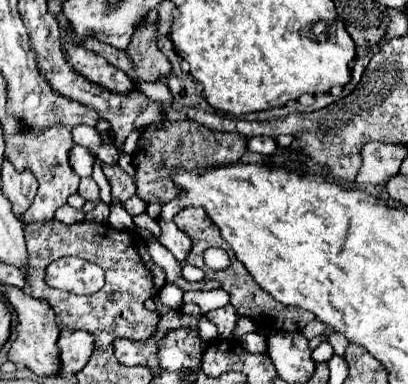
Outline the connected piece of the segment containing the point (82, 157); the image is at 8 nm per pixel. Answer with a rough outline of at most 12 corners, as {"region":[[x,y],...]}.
{"region":[[80,145],[70,151],[70,165],[80,177],[92,175],[94,155]]}

